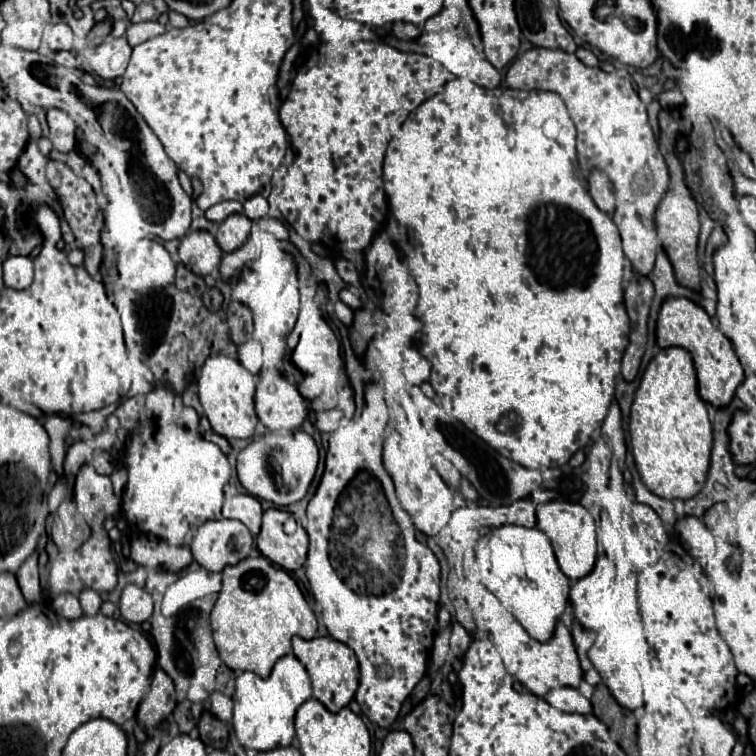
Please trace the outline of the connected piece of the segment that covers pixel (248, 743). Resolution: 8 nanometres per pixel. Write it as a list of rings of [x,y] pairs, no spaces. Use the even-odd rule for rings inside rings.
[[[288,654],[276,662],[268,678],[260,678],[254,672],[242,672],[236,678],[234,692],[234,732],[244,748],[256,752],[272,750],[276,746],[290,746],[294,740],[294,716],[298,706],[312,698],[310,678],[304,666],[294,654]]]

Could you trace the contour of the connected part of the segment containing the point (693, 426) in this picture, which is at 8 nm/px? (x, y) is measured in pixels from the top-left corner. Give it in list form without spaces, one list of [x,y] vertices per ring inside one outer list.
[[[664,348],[642,374],[630,410],[628,432],[636,468],[646,488],[666,500],[694,498],[708,474],[712,425],[696,377],[698,383],[692,356],[684,348]]]

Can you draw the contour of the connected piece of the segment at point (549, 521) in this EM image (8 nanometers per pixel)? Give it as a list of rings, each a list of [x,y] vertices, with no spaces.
[[[552,500],[548,504],[540,504],[536,508],[536,528],[542,530],[554,548],[560,570],[570,580],[580,580],[594,570],[596,564],[596,524],[590,512],[582,504]]]

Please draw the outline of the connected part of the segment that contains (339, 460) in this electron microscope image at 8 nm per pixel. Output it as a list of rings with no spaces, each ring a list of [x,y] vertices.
[[[368,388],[366,392],[368,404],[360,420],[340,426],[330,436],[330,446],[326,454],[326,470],[316,494],[312,496],[308,504],[306,532],[310,538],[310,546],[308,546],[308,560],[306,560],[306,578],[308,578],[314,600],[322,606],[322,620],[330,636],[350,646],[358,658],[360,686],[354,698],[360,704],[362,714],[379,727],[389,728],[399,715],[406,696],[412,692],[412,688],[420,682],[420,678],[426,672],[426,662],[430,652],[426,638],[428,638],[428,630],[432,638],[430,620],[438,614],[440,566],[432,550],[416,540],[416,528],[410,516],[404,512],[404,508],[396,500],[392,478],[390,478],[392,492],[388,492],[386,498],[392,498],[394,518],[398,520],[398,526],[404,538],[404,548],[406,548],[400,586],[394,592],[384,596],[360,596],[340,580],[331,565],[328,546],[334,508],[342,490],[364,468],[364,462],[368,458],[366,450],[370,450],[368,446],[374,446],[374,460],[368,464],[368,468],[374,470],[376,478],[382,476],[384,480],[388,476],[388,472],[380,466],[382,464],[380,436],[388,422],[386,420],[388,416],[384,410],[384,402],[380,402],[378,398],[380,398],[378,392]]]

